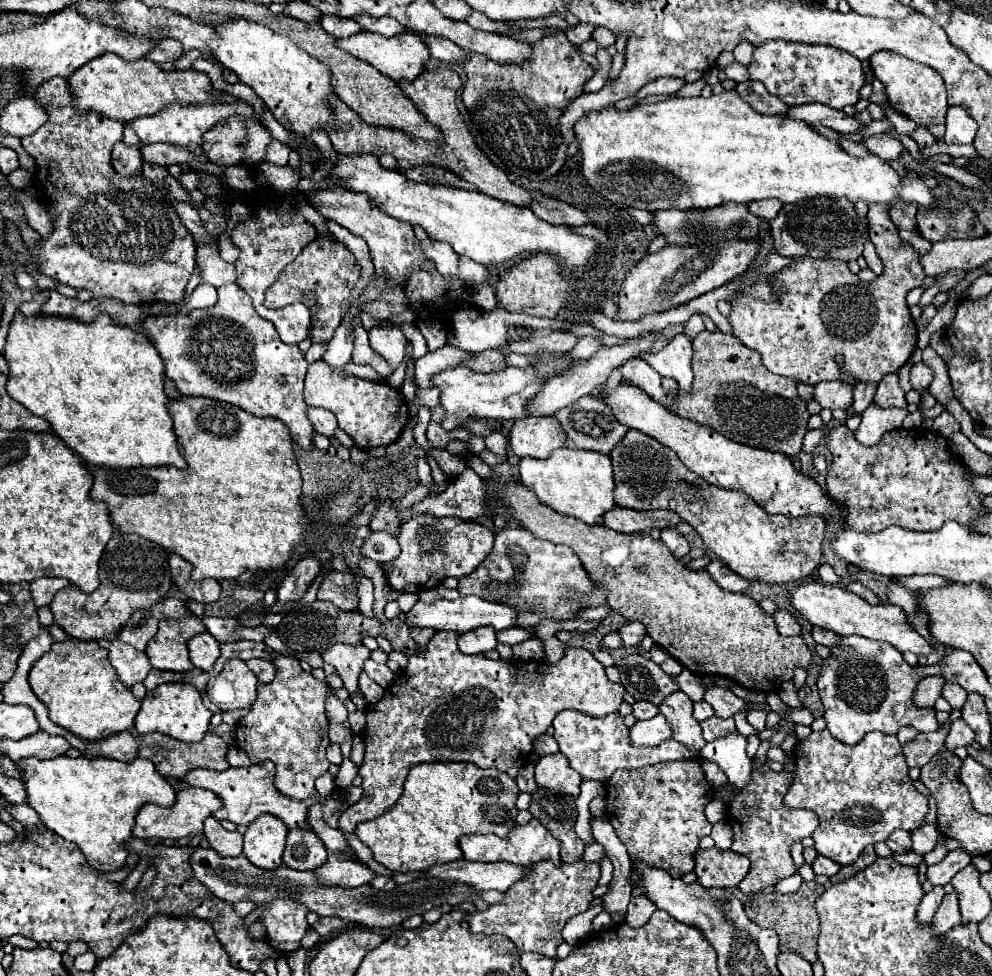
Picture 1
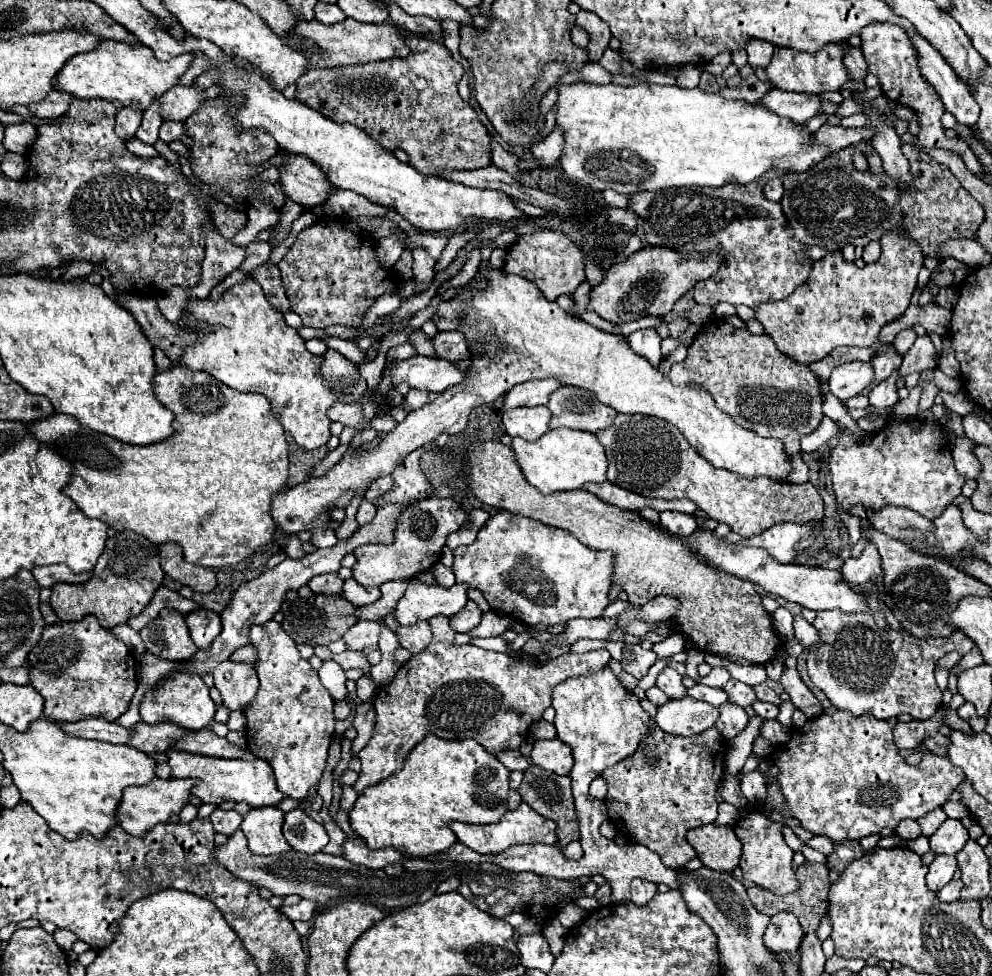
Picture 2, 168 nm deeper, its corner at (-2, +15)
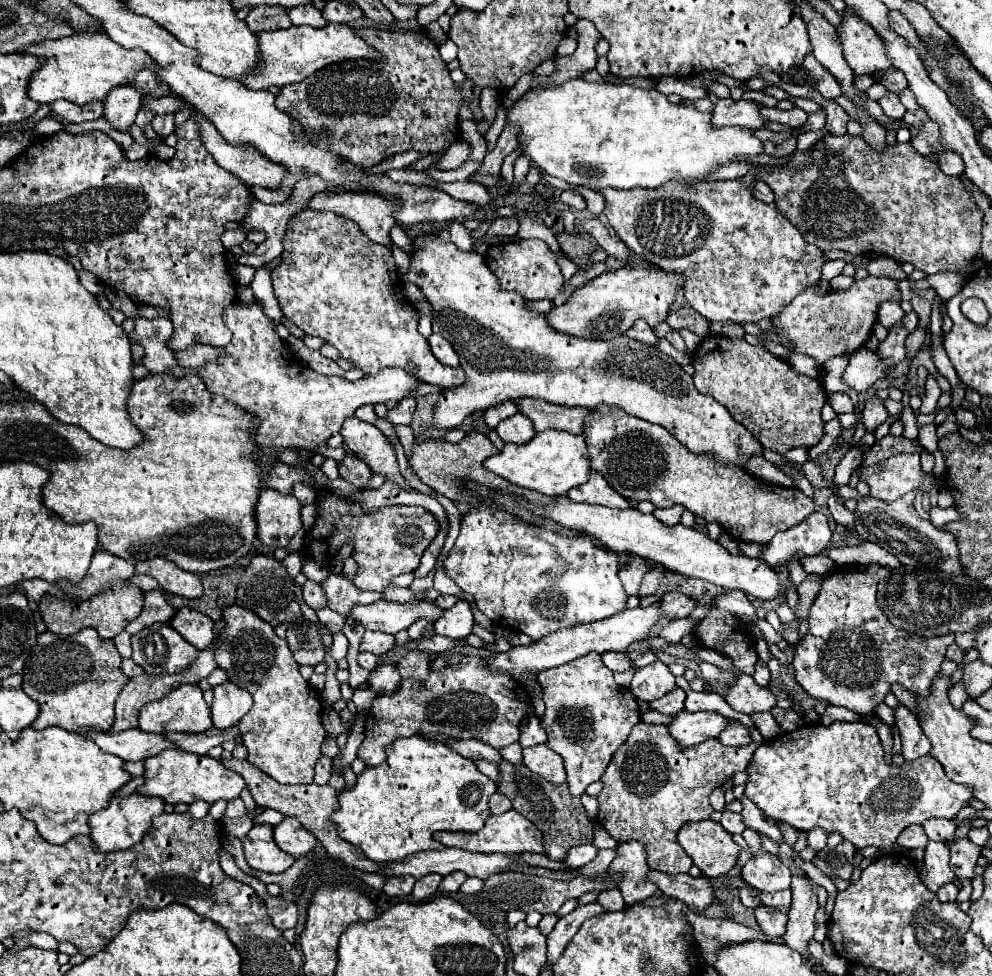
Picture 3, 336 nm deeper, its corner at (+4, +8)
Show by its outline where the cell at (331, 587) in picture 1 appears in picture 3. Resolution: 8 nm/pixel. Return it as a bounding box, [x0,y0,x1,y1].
[302,581,326,609]

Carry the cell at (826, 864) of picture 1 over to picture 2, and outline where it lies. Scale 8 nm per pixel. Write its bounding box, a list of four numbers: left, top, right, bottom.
[806,836,834,856]

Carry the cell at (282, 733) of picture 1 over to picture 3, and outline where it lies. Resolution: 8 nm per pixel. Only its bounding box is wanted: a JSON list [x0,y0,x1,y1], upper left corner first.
[216,605,326,785]

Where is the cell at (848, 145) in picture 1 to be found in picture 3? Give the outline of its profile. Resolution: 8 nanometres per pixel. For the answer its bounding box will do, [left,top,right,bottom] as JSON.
[772,277,900,363]

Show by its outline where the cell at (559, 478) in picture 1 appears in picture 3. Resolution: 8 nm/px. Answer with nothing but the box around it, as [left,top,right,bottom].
[484,429,590,497]

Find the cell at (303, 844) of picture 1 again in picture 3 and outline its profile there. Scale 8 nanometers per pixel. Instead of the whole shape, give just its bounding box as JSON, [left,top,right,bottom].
[274,817,316,857]

